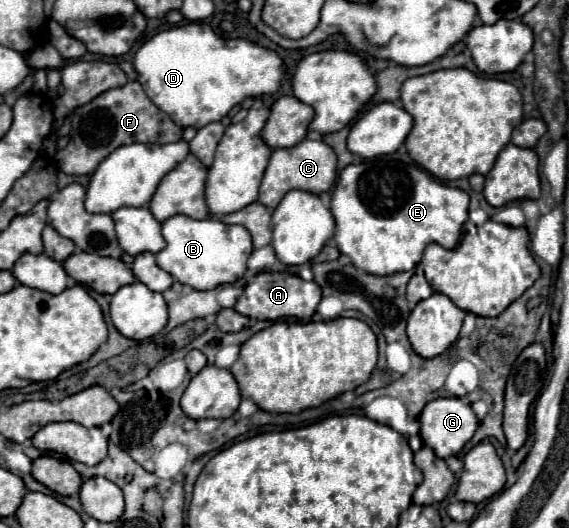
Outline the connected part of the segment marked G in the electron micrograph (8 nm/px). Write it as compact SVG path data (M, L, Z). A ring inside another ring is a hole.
M441 397L441 399L429 401L419 415L419 423L421 423L423 443L427 447L431 447L435 451L435 455L441 459L457 455L479 427L479 421L477 421L471 405L459 397Z

